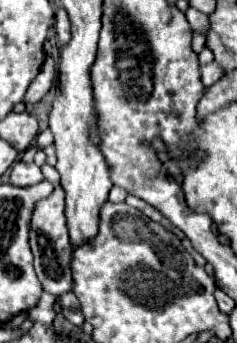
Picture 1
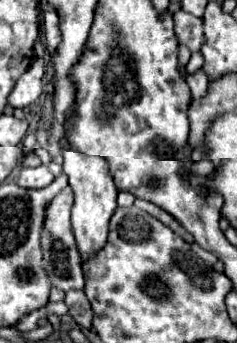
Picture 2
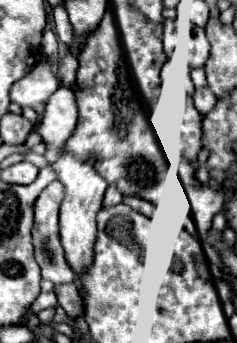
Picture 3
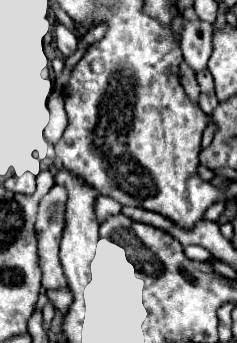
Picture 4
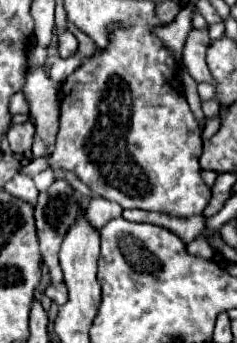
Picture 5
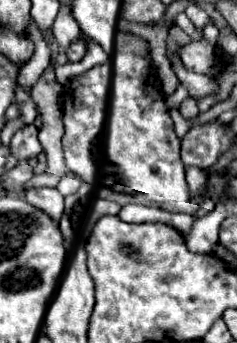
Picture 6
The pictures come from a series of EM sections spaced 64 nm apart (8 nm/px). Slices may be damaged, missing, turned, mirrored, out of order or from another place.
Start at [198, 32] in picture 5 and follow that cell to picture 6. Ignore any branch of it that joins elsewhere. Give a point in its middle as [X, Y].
[200, 86]

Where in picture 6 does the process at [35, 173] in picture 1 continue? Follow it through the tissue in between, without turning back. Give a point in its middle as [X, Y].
[48, 199]

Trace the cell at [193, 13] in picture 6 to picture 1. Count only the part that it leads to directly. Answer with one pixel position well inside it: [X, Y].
[201, 1]

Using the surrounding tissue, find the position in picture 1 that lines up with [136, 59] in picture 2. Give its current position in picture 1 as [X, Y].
[146, 59]

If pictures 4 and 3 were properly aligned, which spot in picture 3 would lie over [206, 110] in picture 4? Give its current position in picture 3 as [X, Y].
[204, 116]

